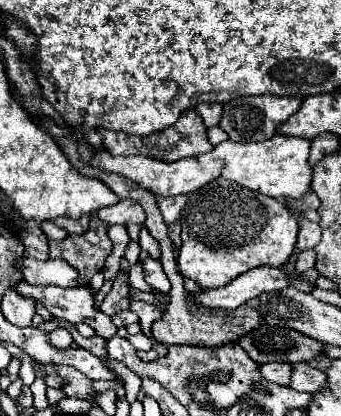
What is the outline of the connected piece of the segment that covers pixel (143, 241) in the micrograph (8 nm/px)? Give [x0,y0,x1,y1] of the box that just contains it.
[140,225,160,259]

